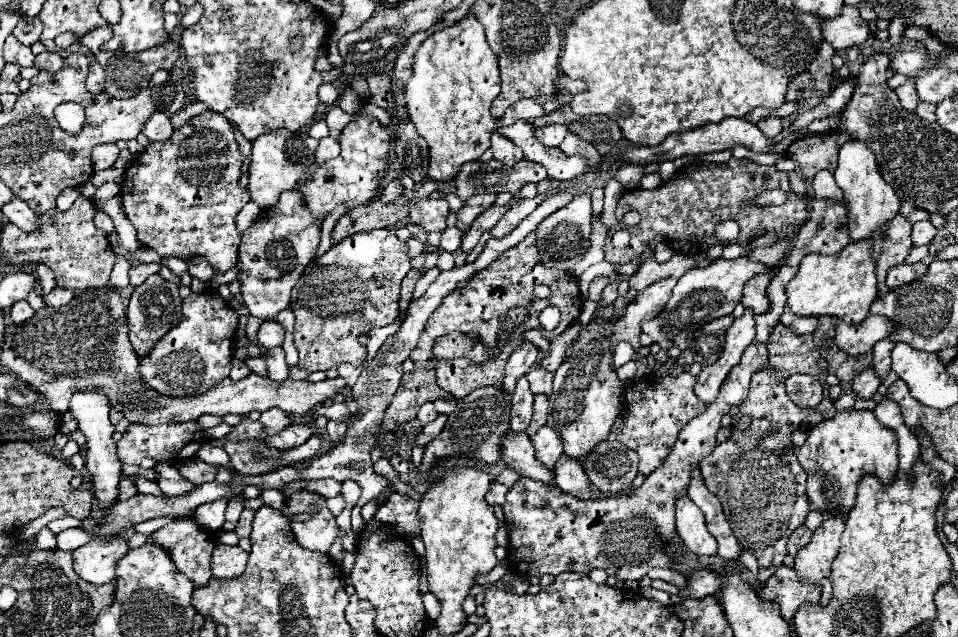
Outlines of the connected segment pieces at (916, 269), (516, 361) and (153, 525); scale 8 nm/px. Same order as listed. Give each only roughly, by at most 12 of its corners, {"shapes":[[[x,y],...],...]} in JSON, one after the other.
{"shapes":[[[898,264],[888,272],[888,288],[918,280],[926,264]],[[530,342],[506,364],[504,392],[514,392],[516,380],[536,364],[538,348]],[[160,517],[136,524],[136,532],[150,535],[178,518]]]}

